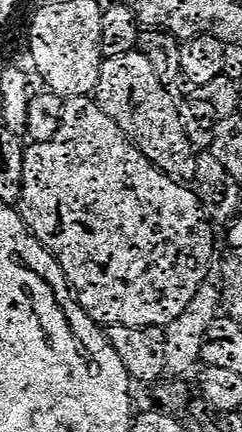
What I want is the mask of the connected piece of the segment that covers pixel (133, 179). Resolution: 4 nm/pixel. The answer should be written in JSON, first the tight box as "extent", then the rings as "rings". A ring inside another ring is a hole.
{"extent":[18,97,216,330],"rings":[[[91,97],[87,98],[70,98],[63,103],[62,113],[60,115],[60,127],[58,132],[48,142],[38,142],[29,145],[24,151],[24,181],[19,187],[18,195],[20,194],[20,206],[18,205],[19,217],[23,218],[24,222],[28,226],[28,229],[32,231],[32,237],[35,241],[39,242],[43,249],[47,250],[49,254],[54,255],[58,260],[58,264],[62,268],[62,272],[68,277],[68,285],[72,287],[74,291],[74,297],[77,302],[80,303],[80,307],[90,315],[94,321],[96,321],[97,327],[107,328],[109,326],[125,326],[126,328],[142,328],[143,330],[147,326],[158,326],[161,328],[167,328],[174,320],[178,320],[178,316],[182,316],[182,312],[186,312],[186,308],[190,304],[190,300],[194,300],[194,296],[198,292],[198,288],[206,281],[209,281],[210,274],[208,269],[212,266],[212,257],[216,254],[216,234],[213,223],[210,221],[207,214],[204,213],[204,207],[200,204],[200,195],[195,189],[187,190],[183,181],[171,178],[169,174],[163,174],[162,171],[156,167],[153,162],[146,160],[146,156],[140,151],[139,146],[128,137],[127,134],[122,132],[122,128],[118,128],[118,124],[114,120],[110,120],[110,116],[106,116],[104,109],[95,102]]]}

